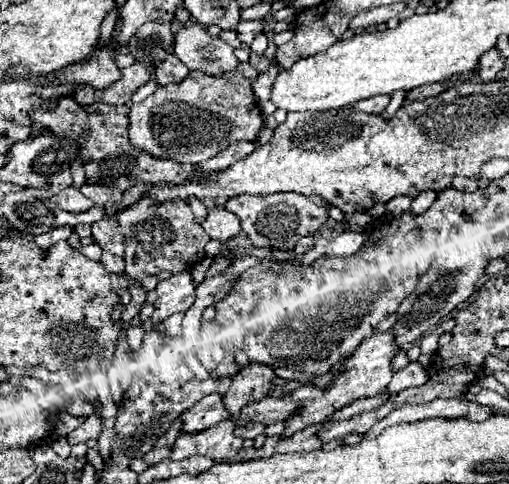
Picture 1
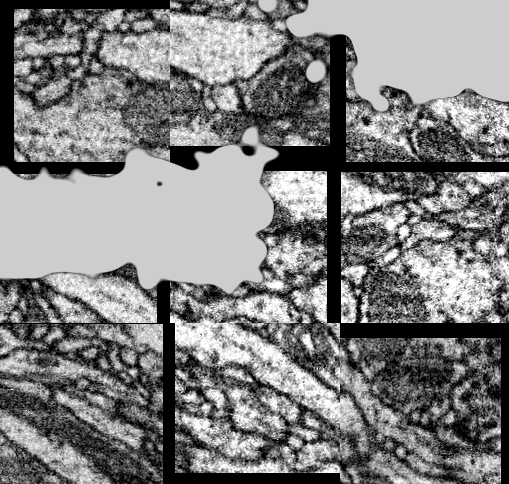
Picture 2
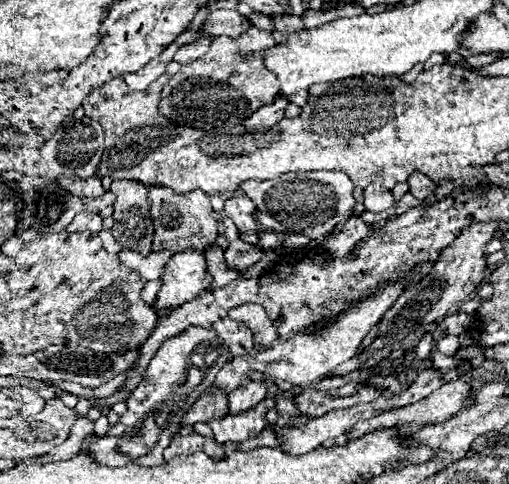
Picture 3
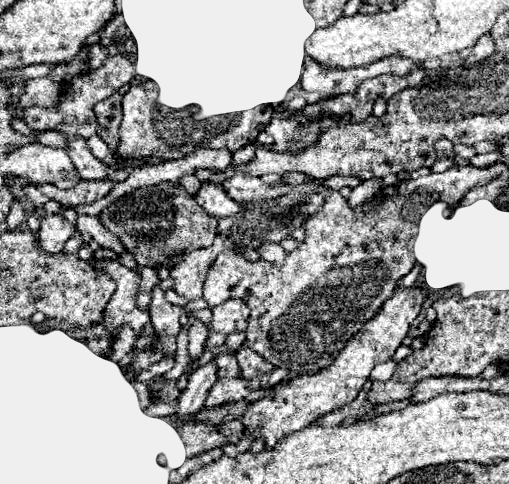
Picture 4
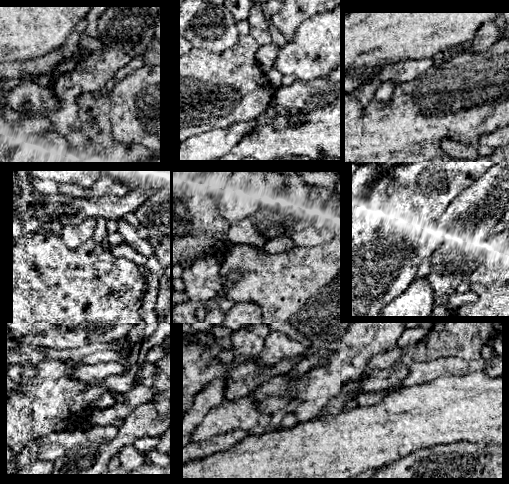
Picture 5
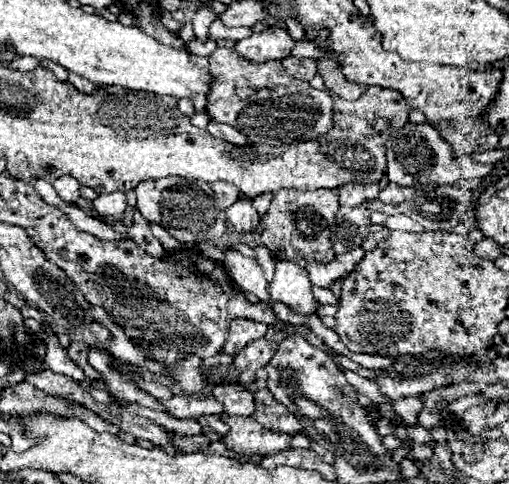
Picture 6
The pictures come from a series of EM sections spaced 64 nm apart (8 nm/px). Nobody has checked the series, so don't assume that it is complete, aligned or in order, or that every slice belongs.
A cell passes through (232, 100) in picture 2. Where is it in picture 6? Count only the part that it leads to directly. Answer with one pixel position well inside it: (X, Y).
(222, 131)

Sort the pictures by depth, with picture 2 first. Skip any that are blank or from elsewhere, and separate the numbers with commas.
2, 3, 6, 1, 5, 4

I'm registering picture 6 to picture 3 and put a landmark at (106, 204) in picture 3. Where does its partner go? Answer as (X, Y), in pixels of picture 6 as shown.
(379, 211)

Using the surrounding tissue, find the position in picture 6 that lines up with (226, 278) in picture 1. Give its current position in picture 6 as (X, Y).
(240, 267)

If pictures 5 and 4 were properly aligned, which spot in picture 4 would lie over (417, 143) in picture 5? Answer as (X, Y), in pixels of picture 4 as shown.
(415, 150)

